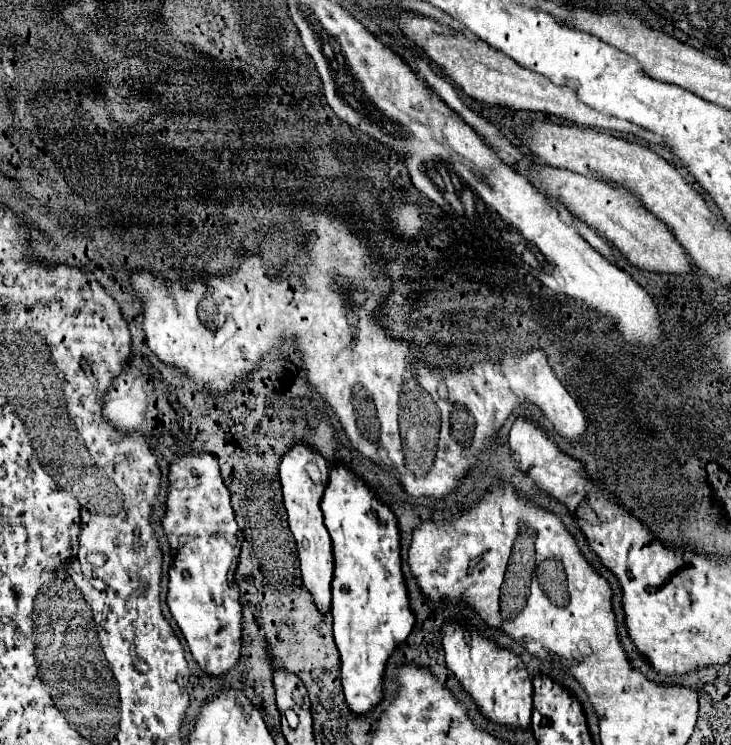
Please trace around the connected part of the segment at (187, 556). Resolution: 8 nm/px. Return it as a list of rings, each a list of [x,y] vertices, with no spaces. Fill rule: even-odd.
[[[191,452],[191,454],[187,454],[187,456],[177,458],[177,460],[171,464],[171,468],[169,468],[169,498],[167,498],[167,512],[165,512],[165,516],[163,516],[161,522],[163,522],[163,530],[165,530],[167,538],[169,538],[169,544],[171,544],[173,548],[177,546],[177,550],[175,550],[175,558],[173,558],[173,566],[171,566],[171,570],[169,570],[167,606],[169,606],[169,610],[171,610],[173,620],[175,620],[177,626],[181,628],[183,638],[187,640],[189,650],[191,650],[195,662],[199,664],[199,668],[205,670],[207,674],[215,676],[215,678],[221,678],[221,676],[225,676],[227,672],[231,672],[231,670],[237,666],[239,656],[241,656],[241,632],[243,632],[241,622],[243,622],[243,608],[241,608],[241,602],[239,602],[239,588],[237,588],[237,584],[235,584],[235,568],[237,568],[237,560],[239,560],[241,540],[239,540],[239,536],[237,536],[239,530],[237,530],[237,522],[235,522],[235,516],[233,516],[233,508],[231,508],[231,504],[229,504],[229,490],[225,488],[225,484],[223,484],[223,480],[221,480],[219,466],[217,466],[217,460],[215,460],[213,456]],[[183,570],[189,572],[187,578],[183,576]]]

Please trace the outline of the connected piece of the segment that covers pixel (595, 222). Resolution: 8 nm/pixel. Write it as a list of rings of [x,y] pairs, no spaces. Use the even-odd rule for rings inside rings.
[[[519,160],[511,166],[521,176],[525,176],[549,200],[551,206],[555,204],[555,208],[565,208],[571,216],[593,228],[603,240],[611,242],[631,266],[647,272],[661,270],[667,274],[687,274],[687,270],[695,266],[687,252],[679,246],[675,234],[671,234],[671,228],[665,222],[659,222],[659,218],[655,218],[655,214],[649,210],[643,210],[643,206],[639,206],[639,198],[635,198],[631,190],[623,190],[623,186],[603,182],[595,176],[583,176],[563,168],[539,166],[529,160]]]

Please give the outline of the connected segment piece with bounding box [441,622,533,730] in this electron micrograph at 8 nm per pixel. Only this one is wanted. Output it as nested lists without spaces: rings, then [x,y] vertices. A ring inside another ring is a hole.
[[[445,622],[443,628],[443,650],[447,670],[459,680],[463,692],[471,696],[479,712],[493,724],[507,728],[529,728],[531,710],[533,710],[533,684],[527,676],[527,668],[521,658],[509,650],[497,648],[493,642],[481,638],[473,632],[473,638],[467,642],[463,630],[457,624]]]

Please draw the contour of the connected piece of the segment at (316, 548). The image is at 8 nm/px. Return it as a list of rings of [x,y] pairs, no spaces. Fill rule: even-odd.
[[[295,444],[285,456],[279,466],[279,478],[283,488],[283,504],[287,510],[287,522],[297,542],[299,562],[301,562],[301,580],[303,586],[313,596],[313,602],[317,610],[327,616],[331,612],[331,578],[333,578],[333,550],[331,550],[331,538],[323,524],[323,512],[321,512],[321,498],[329,482],[329,468],[327,462],[313,452],[305,444]],[[315,464],[319,470],[319,476],[311,476],[307,466]]]

